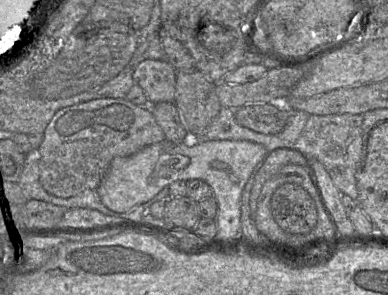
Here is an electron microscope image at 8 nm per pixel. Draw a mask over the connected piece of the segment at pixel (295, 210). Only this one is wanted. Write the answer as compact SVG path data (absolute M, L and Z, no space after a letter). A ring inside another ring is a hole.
M284 183L271 198L271 213L276 223L291 234L307 234L317 223L313 198L300 185Z

